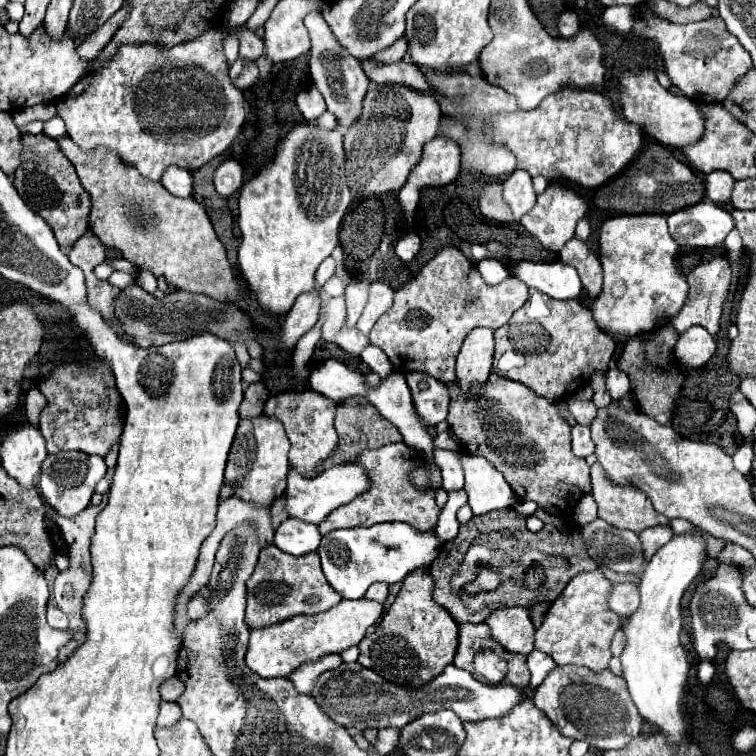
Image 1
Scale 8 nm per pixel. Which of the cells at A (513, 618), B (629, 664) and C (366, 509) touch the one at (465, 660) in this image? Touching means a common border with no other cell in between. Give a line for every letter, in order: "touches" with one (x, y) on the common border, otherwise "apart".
A: touches (488, 628)
B: apart
C: apart

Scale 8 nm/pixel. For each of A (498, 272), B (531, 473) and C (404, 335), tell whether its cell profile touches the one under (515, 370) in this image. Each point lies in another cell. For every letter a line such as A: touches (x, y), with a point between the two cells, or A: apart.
A: apart
B: touches (525, 386)
C: touches (515, 311)

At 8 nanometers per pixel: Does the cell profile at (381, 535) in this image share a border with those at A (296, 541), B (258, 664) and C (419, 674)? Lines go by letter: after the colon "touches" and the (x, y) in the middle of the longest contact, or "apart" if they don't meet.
A: touches (319, 543)
B: touches (352, 599)
C: touches (414, 571)

